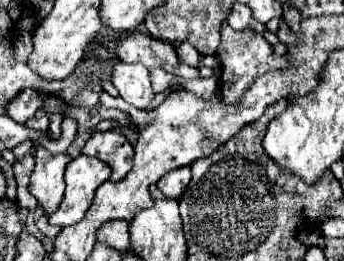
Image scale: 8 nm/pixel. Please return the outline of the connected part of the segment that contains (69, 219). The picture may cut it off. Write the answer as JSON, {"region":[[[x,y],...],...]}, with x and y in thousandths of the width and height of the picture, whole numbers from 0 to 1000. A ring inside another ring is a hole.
{"region":[[[230,594],[224,609],[212,609],[189,655],[189,755],[166,808],[142,824],[142,854],[172,870],[230,854],[270,778],[276,724],[299,693],[311,693],[317,670],[317,632],[276,602]]]}

